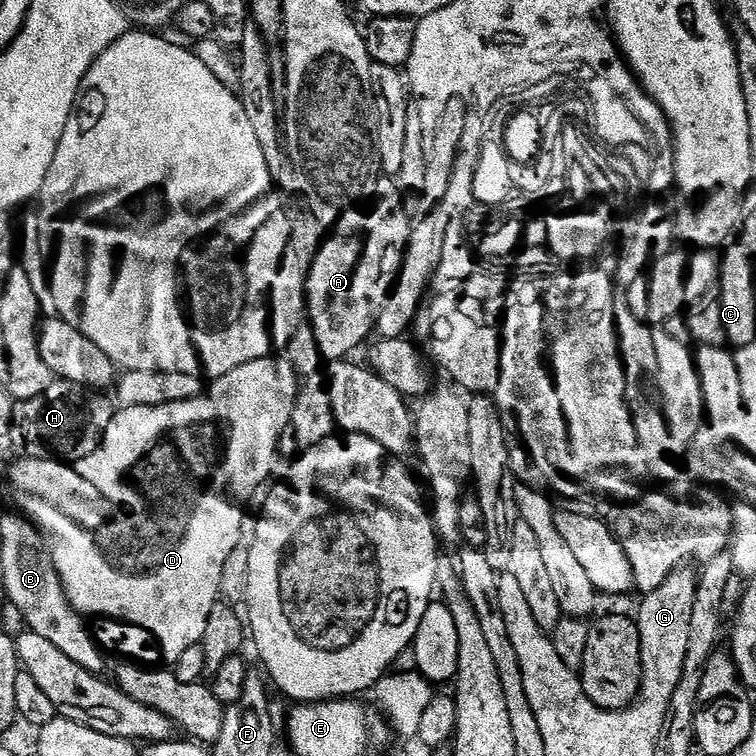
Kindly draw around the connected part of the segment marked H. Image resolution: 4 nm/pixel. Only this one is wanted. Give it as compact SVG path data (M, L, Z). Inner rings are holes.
M56 378L46 391L38 394L38 398L19 401L12 409L12 431L15 439L24 443L23 455L30 460L57 460L59 464L75 466L82 458L94 454L94 450L98 450L103 442L106 426L110 426L114 415L113 401L108 401L104 396L107 395L103 391Z

